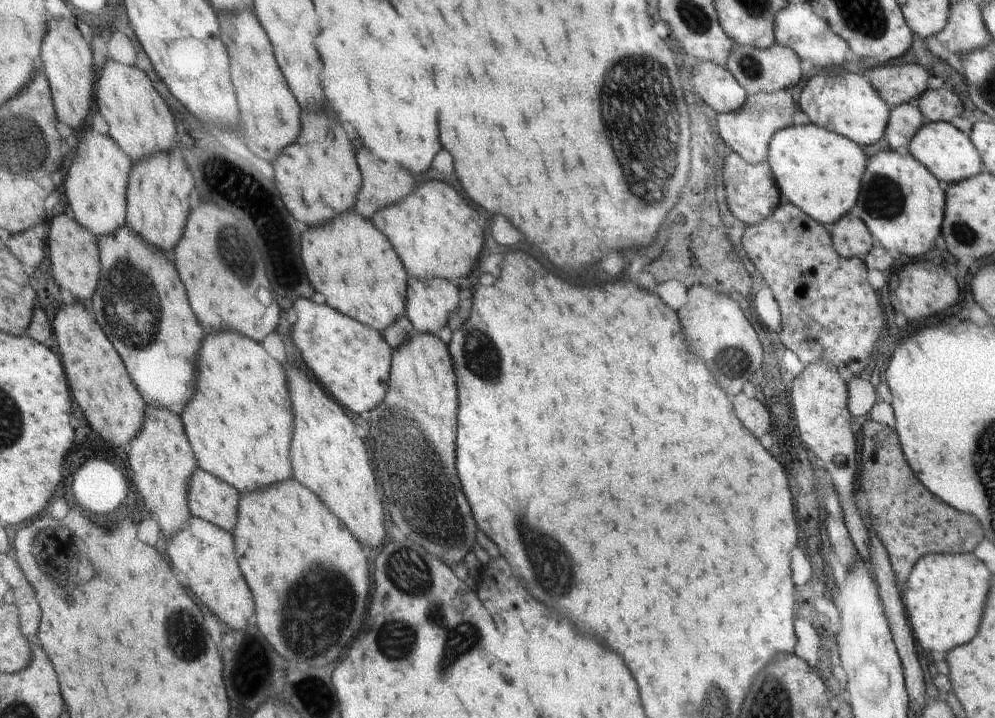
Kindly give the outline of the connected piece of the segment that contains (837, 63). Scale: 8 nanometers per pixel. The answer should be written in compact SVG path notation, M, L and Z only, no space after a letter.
M789 3L776 16L776 42L793 49L802 60L810 60L815 66L840 67L846 60L849 43L833 31L830 24L819 17L808 3Z

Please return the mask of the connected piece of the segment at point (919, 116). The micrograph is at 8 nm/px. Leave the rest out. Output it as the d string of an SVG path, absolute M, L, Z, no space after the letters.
M904 103L894 107L890 112L890 120L884 136L889 148L894 150L906 148L925 123L926 118L916 103Z

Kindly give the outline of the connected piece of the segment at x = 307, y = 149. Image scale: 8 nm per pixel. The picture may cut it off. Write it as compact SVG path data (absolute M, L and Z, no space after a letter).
M306 112L306 120L302 120L302 140L278 156L272 166L282 202L298 222L308 226L324 224L357 202L356 194L362 184L360 170L352 144L334 112Z

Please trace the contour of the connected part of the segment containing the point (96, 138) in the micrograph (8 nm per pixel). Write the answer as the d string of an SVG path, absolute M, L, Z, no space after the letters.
M90 129L83 140L74 168L66 180L66 194L74 204L75 217L102 238L113 235L120 226L126 226L129 222L129 182L135 162L110 134Z

